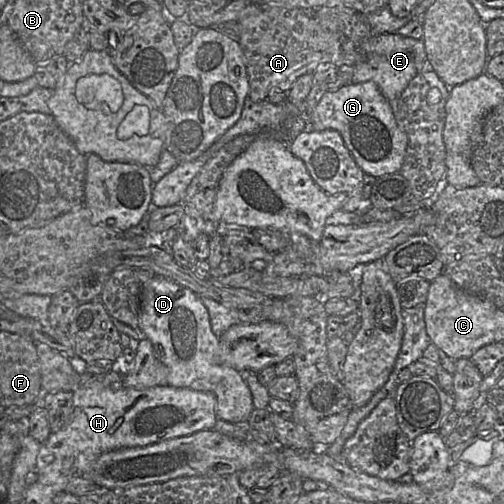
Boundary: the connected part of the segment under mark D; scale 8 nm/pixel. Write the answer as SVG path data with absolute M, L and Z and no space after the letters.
M154 275L142 284L140 331L149 339L157 359L168 369L167 385L211 392L216 397L216 416L230 422L246 422L254 410L251 391L241 373L219 363L219 337L211 329L209 313L192 290Z

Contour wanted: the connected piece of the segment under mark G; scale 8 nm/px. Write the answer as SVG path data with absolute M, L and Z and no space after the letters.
M373 81L347 84L337 91L326 92L311 116L311 130L338 131L356 163L364 173L381 177L399 173L407 148L407 135L399 127L389 101Z

